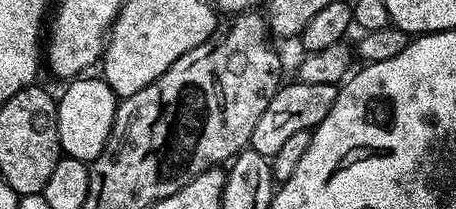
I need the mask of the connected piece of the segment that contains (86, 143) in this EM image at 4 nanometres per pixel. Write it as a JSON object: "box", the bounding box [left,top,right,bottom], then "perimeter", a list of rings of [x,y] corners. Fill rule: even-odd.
{"box":[56,76,118,164],"perimeter":[[[81,76],[69,81],[64,95],[56,104],[60,149],[67,157],[91,164],[104,150],[114,124],[118,99],[116,93],[105,84],[103,77]]]}

